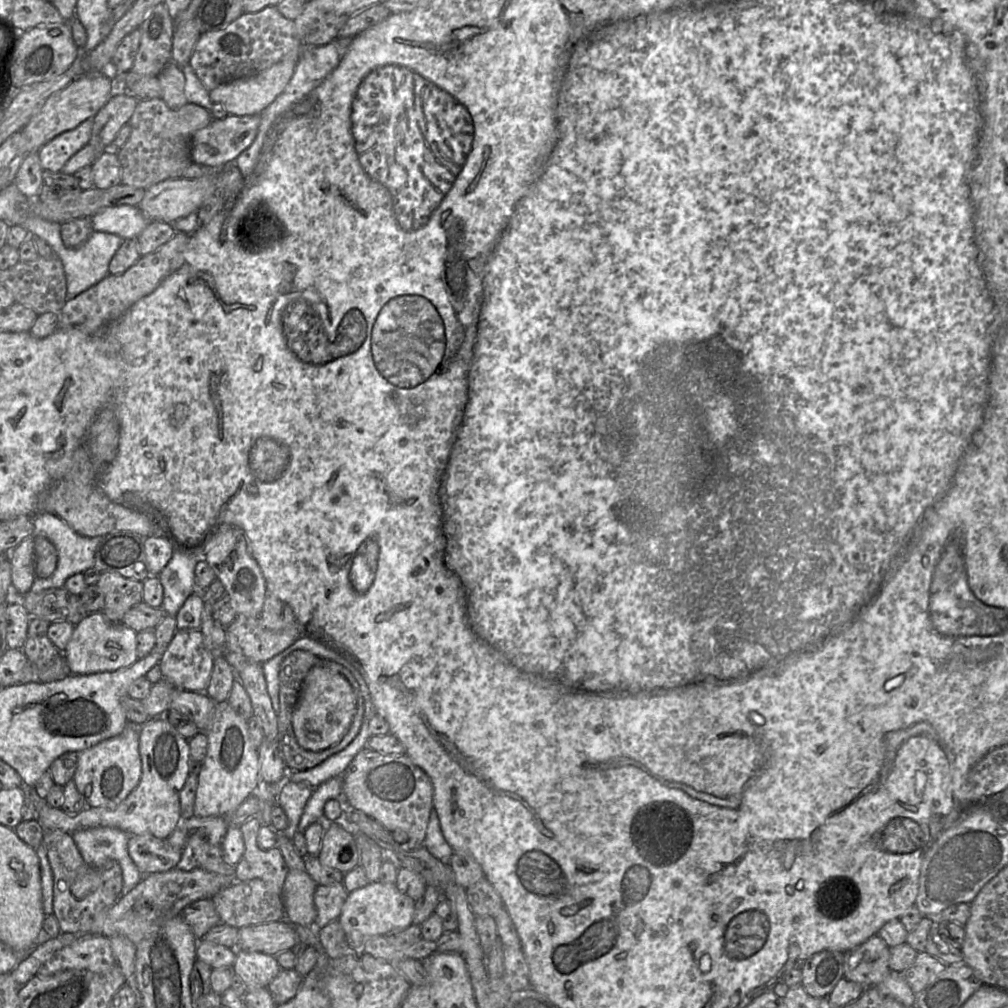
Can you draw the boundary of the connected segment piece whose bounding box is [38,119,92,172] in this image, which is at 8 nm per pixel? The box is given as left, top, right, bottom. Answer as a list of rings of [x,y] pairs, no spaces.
[[[86,119],[75,128],[65,131],[38,150],[40,165],[44,171],[60,172],[64,164],[82,147],[88,144],[92,131],[92,119]]]

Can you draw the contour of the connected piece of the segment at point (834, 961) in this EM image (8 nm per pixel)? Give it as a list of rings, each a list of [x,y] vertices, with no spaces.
[[[823,950],[809,957],[801,967],[802,987],[812,997],[827,997],[844,977],[844,952]]]

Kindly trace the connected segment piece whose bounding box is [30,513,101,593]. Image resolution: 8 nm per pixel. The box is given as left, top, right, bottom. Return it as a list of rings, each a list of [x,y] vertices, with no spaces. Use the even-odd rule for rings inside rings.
[[[37,513],[33,516],[33,536],[47,538],[56,548],[58,561],[53,574],[46,579],[36,577],[31,587],[33,593],[46,589],[62,588],[67,578],[74,574],[84,573],[93,568],[95,563],[95,552],[101,537],[85,537],[74,531],[63,519],[53,513]]]

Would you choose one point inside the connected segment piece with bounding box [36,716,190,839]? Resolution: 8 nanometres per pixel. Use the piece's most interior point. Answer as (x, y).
(153, 807)

